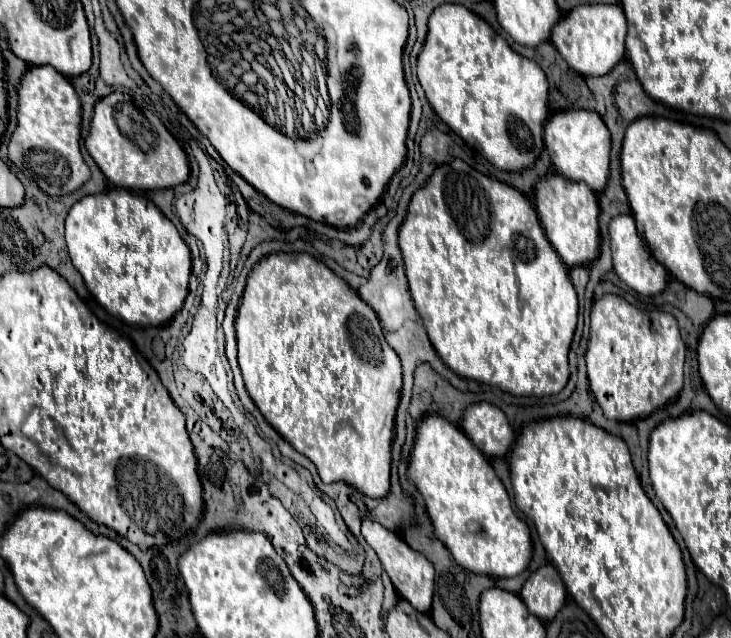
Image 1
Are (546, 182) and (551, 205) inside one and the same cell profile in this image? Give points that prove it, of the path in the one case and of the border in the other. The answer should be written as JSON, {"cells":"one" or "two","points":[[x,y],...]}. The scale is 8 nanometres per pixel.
{"cells":"one","points":[[546,195]]}

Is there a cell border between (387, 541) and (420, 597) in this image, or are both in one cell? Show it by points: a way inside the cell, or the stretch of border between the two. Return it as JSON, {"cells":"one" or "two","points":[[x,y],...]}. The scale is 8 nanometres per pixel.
{"cells":"one","points":[[419,585]]}

